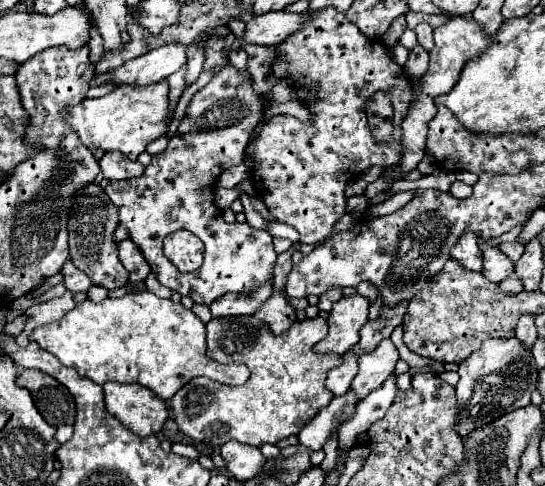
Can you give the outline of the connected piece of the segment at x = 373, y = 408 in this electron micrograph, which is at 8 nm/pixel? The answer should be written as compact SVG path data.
M390 374L390 378L386 378L386 382L380 386L380 390L374 390L368 394L368 398L360 400L356 404L356 412L346 422L342 422L342 426L338 428L338 442L340 442L338 462L340 462L340 466L346 458L346 450L350 450L354 446L356 436L366 432L376 420L380 420L386 414L396 392L398 392L396 376Z

